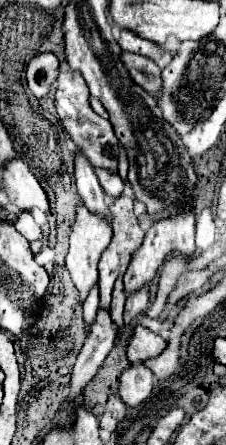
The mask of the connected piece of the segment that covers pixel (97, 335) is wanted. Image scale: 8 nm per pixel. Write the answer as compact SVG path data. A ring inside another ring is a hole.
M98 306L96 320L88 328L86 342L78 354L78 360L72 370L72 382L70 382L70 398L76 398L82 394L82 388L92 380L92 376L98 372L100 364L108 356L112 344L116 338L116 324L110 316L110 310Z

